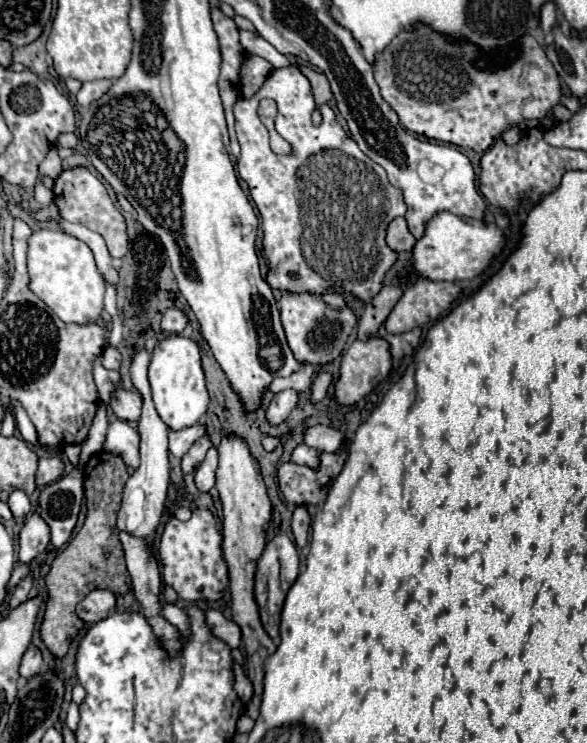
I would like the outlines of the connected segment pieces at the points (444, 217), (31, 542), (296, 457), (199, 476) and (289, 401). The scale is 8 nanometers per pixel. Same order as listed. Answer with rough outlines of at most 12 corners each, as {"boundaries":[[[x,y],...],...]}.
{"boundaries":[[[436,214],[414,246],[412,270],[470,280],[506,236],[496,224]],[[32,514],[18,538],[16,564],[28,564],[50,542],[50,528]],[[302,444],[292,452],[292,462],[316,470],[320,452]],[[206,454],[194,482],[200,492],[214,488],[218,454]],[[296,390],[276,394],[266,408],[272,426],[282,424],[298,404]]]}

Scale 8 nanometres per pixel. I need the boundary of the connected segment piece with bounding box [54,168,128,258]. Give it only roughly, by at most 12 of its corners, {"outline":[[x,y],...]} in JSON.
{"outline":[[88,168],[56,178],[54,202],[68,222],[126,254],[126,222]]}

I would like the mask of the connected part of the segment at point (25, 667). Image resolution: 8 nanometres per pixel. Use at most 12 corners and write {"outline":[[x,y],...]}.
{"outline":[[30,646],[22,656],[20,678],[40,674],[42,654],[38,648]]}

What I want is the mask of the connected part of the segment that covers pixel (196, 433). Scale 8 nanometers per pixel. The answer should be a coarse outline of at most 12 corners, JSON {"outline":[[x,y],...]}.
{"outline":[[204,426],[170,432],[170,454],[182,458]]}

